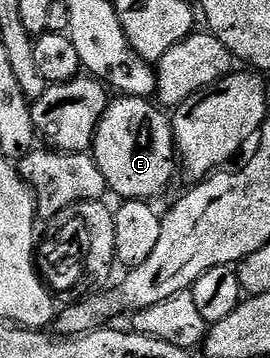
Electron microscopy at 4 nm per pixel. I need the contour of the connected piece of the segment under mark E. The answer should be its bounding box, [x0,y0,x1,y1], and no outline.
[94,95,176,201]

